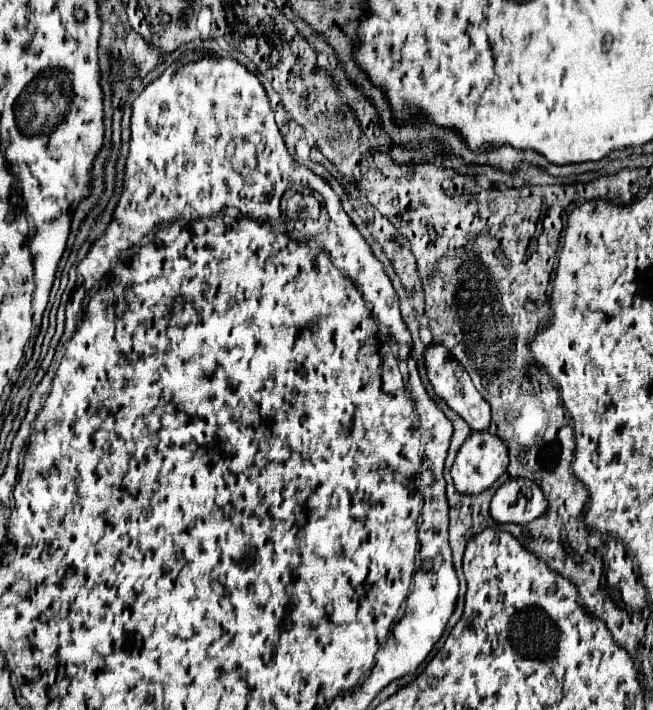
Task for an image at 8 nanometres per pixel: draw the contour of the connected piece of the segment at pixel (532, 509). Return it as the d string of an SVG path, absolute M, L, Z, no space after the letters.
M523 478L499 486L489 506L491 518L499 524L529 524L539 518L547 508L547 500L535 482L529 480L529 498L523 494L525 488L527 480Z

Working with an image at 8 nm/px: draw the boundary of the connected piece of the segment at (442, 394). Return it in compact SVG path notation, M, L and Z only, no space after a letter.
M429 344L423 352L425 358L425 370L427 370L427 378L435 390L435 394L439 398L445 400L445 404L457 412L471 428L471 432L481 432L489 428L491 422L491 412L489 412L489 404L483 400L483 396L479 394L479 390L473 386L467 370L457 362L457 358L449 352L447 346L443 344Z

